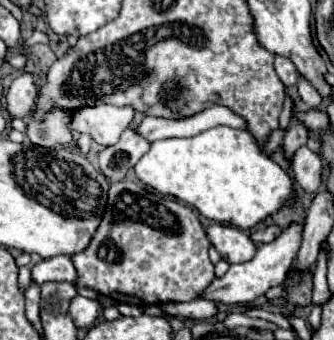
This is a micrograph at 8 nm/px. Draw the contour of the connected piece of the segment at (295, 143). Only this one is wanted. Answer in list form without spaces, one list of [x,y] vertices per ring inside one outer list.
[[[293,115],[293,117],[291,117],[291,121],[289,121],[289,127],[287,127],[287,131],[285,131],[285,137],[283,137],[285,157],[287,157],[287,159],[291,159],[291,157],[293,157],[293,153],[295,153],[295,149],[297,149],[297,147],[301,147],[301,145],[305,145],[305,143],[307,143],[307,139],[309,139],[307,129],[305,129],[305,127],[303,127],[303,123]]]

